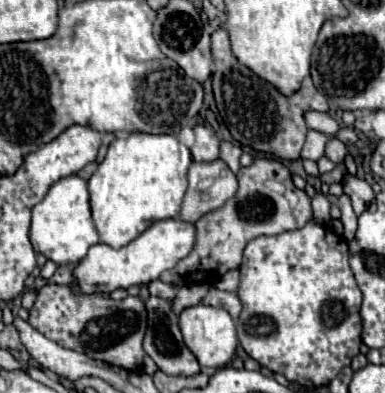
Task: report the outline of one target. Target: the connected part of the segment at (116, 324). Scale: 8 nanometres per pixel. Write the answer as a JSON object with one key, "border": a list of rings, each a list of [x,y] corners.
{"border":[[[46,283],[30,311],[30,325],[44,337],[66,349],[86,353],[92,359],[106,361],[130,371],[142,371],[142,339],[146,333],[146,309],[138,297],[114,301],[102,295],[78,295],[70,285]]]}

